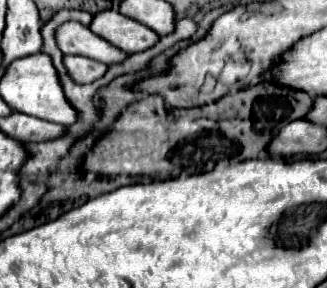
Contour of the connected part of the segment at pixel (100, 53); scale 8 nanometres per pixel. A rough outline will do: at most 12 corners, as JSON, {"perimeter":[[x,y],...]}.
{"perimeter":[[64,22],[56,28],[62,54],[80,54],[104,64],[128,54],[98,40],[88,26]]}

